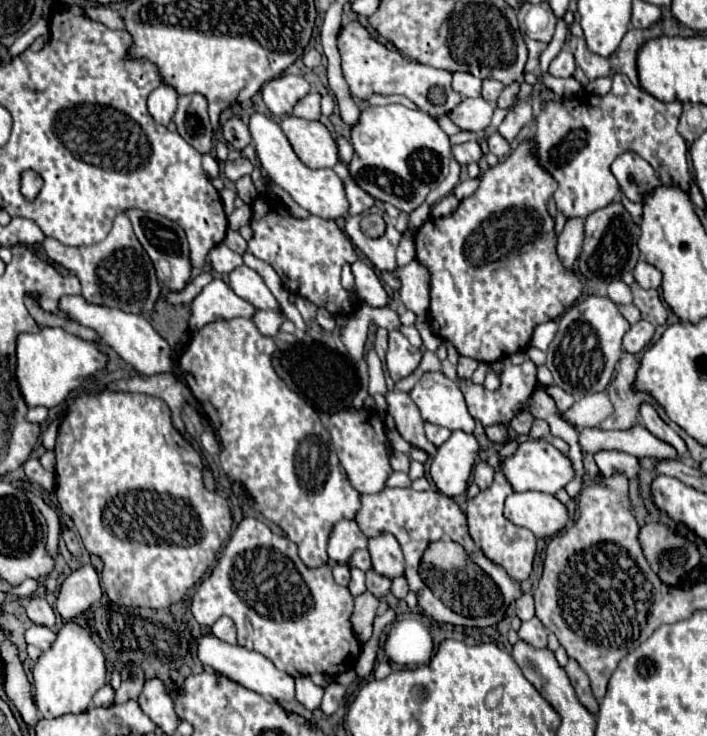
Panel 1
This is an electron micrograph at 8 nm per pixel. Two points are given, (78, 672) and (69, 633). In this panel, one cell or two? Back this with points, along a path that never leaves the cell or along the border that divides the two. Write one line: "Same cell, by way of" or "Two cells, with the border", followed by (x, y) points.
Same cell, by way of (79, 671)

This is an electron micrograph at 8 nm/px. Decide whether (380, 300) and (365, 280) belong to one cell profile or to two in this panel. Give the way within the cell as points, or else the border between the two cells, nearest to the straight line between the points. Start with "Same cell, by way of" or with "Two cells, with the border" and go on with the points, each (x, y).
Same cell, by way of (380, 299)

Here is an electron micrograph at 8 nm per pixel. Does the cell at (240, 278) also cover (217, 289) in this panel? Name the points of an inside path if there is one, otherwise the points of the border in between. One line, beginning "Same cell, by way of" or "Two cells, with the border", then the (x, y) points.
Two cells, with the border (227, 280), (232, 290), (240, 298), (243, 298), (257, 309)

